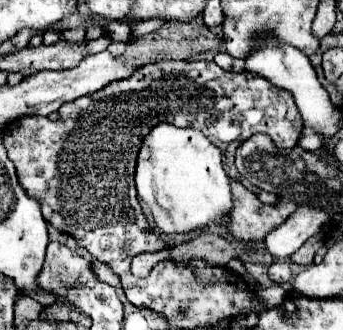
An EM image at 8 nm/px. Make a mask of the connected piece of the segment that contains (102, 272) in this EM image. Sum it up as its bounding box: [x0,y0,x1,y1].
[95,261,123,295]

